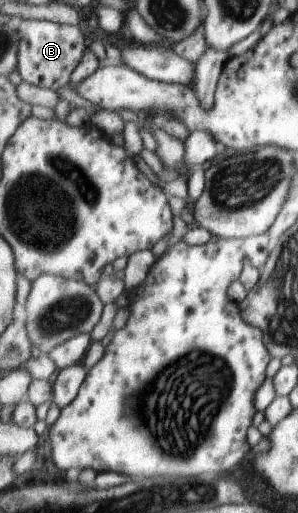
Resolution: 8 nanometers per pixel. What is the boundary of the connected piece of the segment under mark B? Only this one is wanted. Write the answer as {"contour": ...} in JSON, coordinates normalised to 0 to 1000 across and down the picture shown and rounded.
{"contour":[[[77,37],[54,49],[67,72],[60,140],[74,158],[181,177],[235,164],[252,131],[268,127],[292,101],[289,58],[272,58],[265,51],[117,37]]]}

